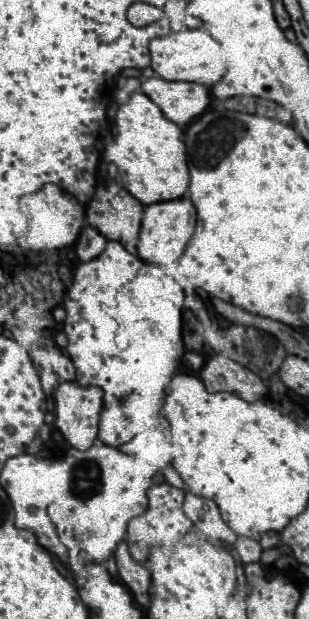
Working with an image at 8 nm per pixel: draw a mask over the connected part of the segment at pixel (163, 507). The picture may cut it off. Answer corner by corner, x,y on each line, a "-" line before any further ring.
166,482
160,484
152,484
152,488
148,490
148,510
142,516
136,516
130,524
128,524
128,534
126,534
126,542
130,548
130,554
136,562
146,562
148,554
144,552
148,546
154,546
164,540
174,540
174,538
182,538
184,534
194,530
192,520
182,512
182,502
184,502
184,490
174,488

